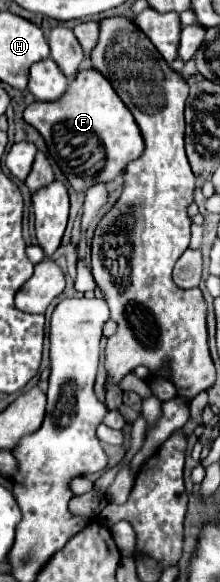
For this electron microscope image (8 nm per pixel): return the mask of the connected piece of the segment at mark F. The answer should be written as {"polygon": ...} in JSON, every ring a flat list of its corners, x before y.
{"polygon":[[94,68,80,70,62,98,30,104,24,110,24,120,44,136,50,156,78,192,88,190,92,184,114,180,122,174,124,166,140,158,144,150,142,134,130,110,118,98,110,82]]}

